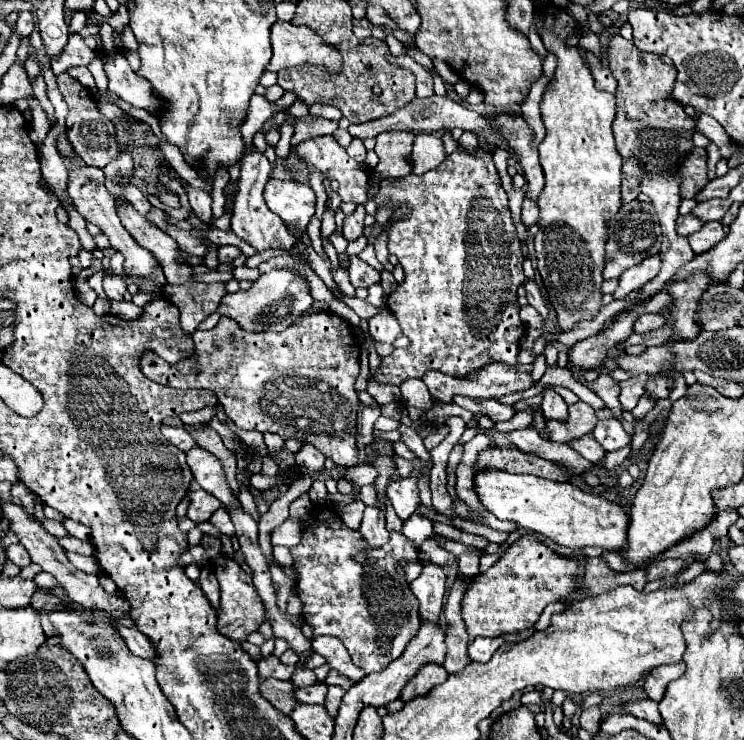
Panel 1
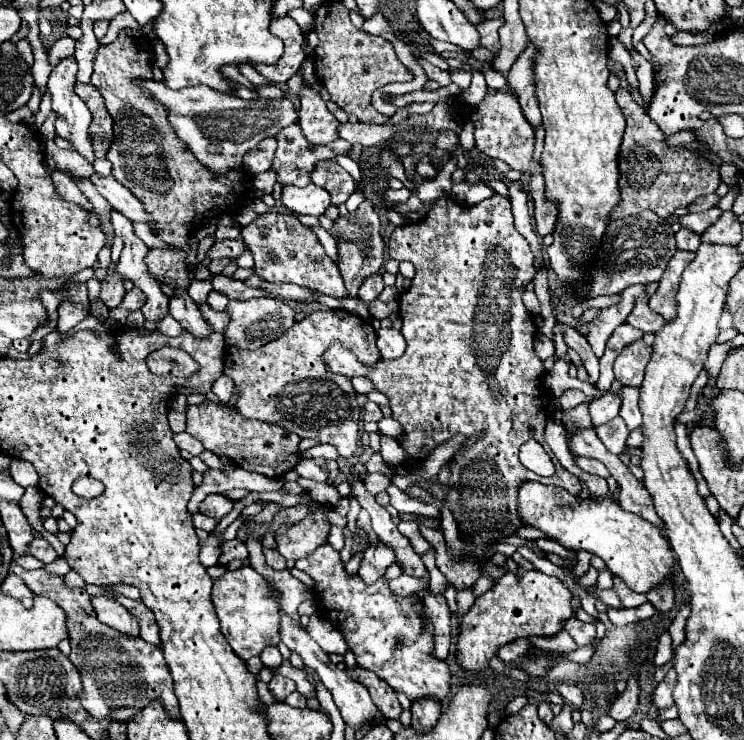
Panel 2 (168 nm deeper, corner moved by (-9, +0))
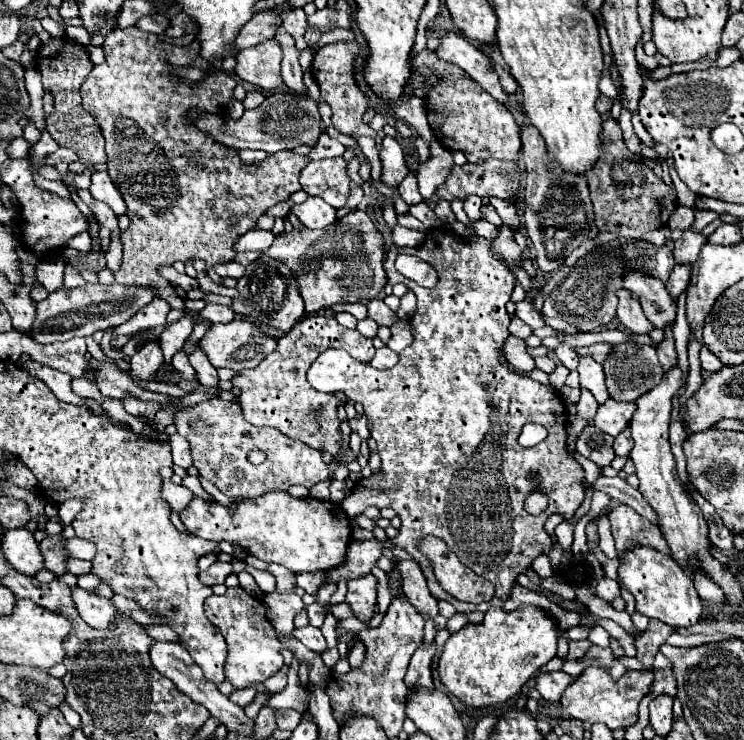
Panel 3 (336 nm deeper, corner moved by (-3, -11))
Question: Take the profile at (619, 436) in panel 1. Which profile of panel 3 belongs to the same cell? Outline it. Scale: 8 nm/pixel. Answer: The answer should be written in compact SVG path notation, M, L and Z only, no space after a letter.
M587 425L581 433L579 433L579 439L575 443L577 451L595 461L599 467L605 467L613 461L615 453L613 453L613 437L611 435L605 435L603 431L599 431L595 425Z

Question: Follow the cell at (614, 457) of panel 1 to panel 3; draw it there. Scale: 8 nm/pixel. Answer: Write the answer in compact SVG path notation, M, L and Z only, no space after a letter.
M601 517L597 519L597 527L599 527L599 547L601 551L609 557L609 559L615 559L617 557L617 549L615 549L615 543L613 543L613 537L611 537L611 531L609 531L609 519L607 517Z

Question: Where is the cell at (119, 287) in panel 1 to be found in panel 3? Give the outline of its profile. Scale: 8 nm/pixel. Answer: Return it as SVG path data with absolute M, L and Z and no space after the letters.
M157 299L151 305L145 305L141 311L137 311L137 315L129 323L115 327L111 335L115 339L119 335L133 335L137 329L151 329L157 325L165 325L169 311L171 311L169 303L165 299Z

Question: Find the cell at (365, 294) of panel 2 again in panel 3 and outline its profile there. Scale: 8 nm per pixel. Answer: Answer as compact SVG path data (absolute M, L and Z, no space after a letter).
M373 299L367 303L367 309L369 309L369 317L381 325L381 327L391 327L395 321L397 321L397 315L381 301L381 299Z

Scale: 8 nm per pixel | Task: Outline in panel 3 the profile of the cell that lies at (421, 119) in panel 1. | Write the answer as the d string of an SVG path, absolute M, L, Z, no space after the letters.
M323 133L319 137L319 143L313 151L307 153L309 159L325 159L325 157L339 157L345 153L345 147L337 141L337 139L331 139L327 133Z

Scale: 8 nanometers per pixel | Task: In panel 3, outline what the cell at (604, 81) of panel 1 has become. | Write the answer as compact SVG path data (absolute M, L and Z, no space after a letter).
M607 119L603 123L603 131L599 135L603 143L603 151L587 171L587 183L591 185L591 199L595 207L595 223L601 233L613 233L623 237L639 239L653 229L661 229L667 225L669 215L677 205L677 197L673 195L673 187L665 181L657 179L655 173L625 147L621 127L615 119Z

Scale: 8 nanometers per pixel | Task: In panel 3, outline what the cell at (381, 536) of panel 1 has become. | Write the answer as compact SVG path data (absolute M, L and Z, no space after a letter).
M365 575L349 581L347 605L359 621L369 623L377 605L377 579L373 575Z

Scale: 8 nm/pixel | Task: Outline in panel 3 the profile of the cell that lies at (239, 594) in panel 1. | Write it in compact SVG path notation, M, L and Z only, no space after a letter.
M233 587L227 589L225 595L211 595L205 601L205 615L215 627L219 627L219 631L227 641L229 655L225 663L225 679L235 689L255 687L283 667L283 655L279 653L281 643L277 639L277 631L273 629L271 621L267 621L265 605L259 599L251 597L241 587Z

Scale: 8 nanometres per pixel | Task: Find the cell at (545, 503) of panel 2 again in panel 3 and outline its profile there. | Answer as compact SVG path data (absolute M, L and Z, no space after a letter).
M633 547L625 553L619 565L619 579L637 599L637 611L649 619L659 619L669 627L691 627L703 613L703 603L693 587L693 581L669 559L651 547Z

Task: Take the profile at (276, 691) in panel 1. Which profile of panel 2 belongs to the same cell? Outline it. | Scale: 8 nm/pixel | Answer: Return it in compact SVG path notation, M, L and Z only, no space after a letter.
M257 682L257 692L259 692L259 698L261 698L261 702L263 704L267 704L267 706L271 706L271 704L275 704L277 702L277 698L273 696L273 692L269 690L269 686L265 684L265 682Z

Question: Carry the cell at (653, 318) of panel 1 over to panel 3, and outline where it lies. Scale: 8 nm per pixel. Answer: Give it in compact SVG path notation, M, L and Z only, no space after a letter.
M627 289L617 291L617 299L619 299L617 317L631 333L637 335L637 333L651 333L653 331L653 325L649 323L649 319L645 319L641 305L637 303L637 299L631 297L631 293Z

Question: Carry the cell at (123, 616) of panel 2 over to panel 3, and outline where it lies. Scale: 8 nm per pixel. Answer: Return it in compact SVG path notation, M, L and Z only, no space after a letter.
M79 585L73 587L73 601L81 619L95 629L107 629L117 617L117 609L111 603L111 599L101 597L93 591L85 591Z

